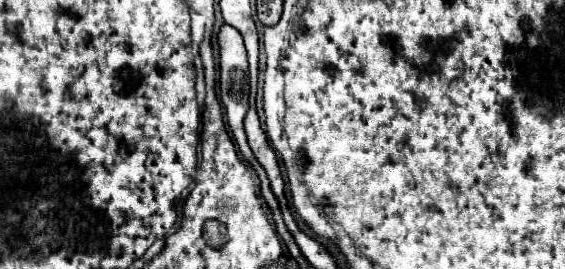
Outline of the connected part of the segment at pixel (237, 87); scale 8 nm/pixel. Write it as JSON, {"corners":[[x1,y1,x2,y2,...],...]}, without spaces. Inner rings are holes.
{"corners":[[223,23,221,29,219,29,219,35,217,35,217,43,219,43,219,73,221,73,219,87,221,87,221,103,225,105,225,111,227,111,227,123,229,123,229,127,231,127,231,131,233,131,233,137,235,137,235,141,237,141,237,145,239,145,241,155,251,163,251,167,253,167,253,169,257,171,257,175,259,175,259,181,261,181,261,197,265,199,265,203,267,203,267,207,269,207,269,211,271,211,271,215,273,215,277,233,279,233,283,239,291,241,291,235,289,235,289,231,285,229,285,223,283,223,283,217,281,217,281,211,279,211,279,203,277,203,277,199,275,199,275,195,271,193,269,179,267,179,263,167,261,167,261,165,257,163,257,159,253,157,251,147,249,147,249,143,247,143,247,137,245,137,245,131,243,131,243,117,245,117,247,107,249,107,249,103,247,103,247,99,249,99,249,67,247,67,247,51,245,51,245,45,243,45,243,37,241,37,241,33,239,33,235,27]]}

